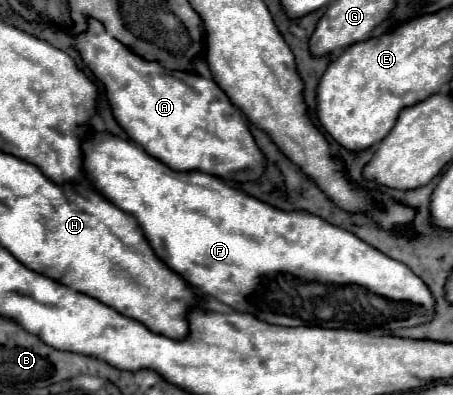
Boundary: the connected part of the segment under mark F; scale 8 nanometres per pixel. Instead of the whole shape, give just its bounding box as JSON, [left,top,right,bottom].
[84,132,436,330]

